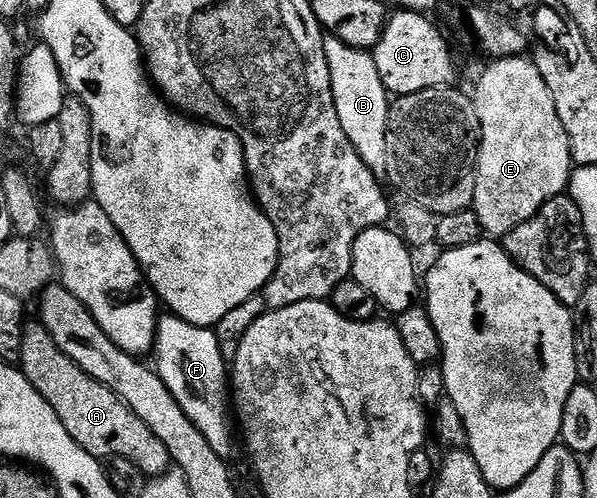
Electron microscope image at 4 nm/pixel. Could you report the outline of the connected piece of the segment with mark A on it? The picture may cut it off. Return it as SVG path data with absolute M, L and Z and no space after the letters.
M39 321L25 322L22 333L22 349L18 360L19 370L42 393L42 397L58 413L58 421L66 425L66 433L78 441L86 453L90 453L95 459L107 461L110 459L125 459L134 465L138 465L140 472L145 477L155 477L164 474L172 463L170 453L150 429L124 404L106 385L94 381L58 345L54 345L54 337L45 329Z

